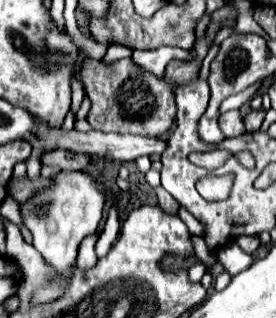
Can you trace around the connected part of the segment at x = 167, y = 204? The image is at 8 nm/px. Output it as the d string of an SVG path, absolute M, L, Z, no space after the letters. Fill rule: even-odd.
M156 187L154 191L156 191L158 203L160 203L160 207L162 207L164 211L172 211L172 213L176 213L176 211L178 211L178 207L180 207L180 205L174 201L174 197L172 197L170 193L166 193L162 187Z

